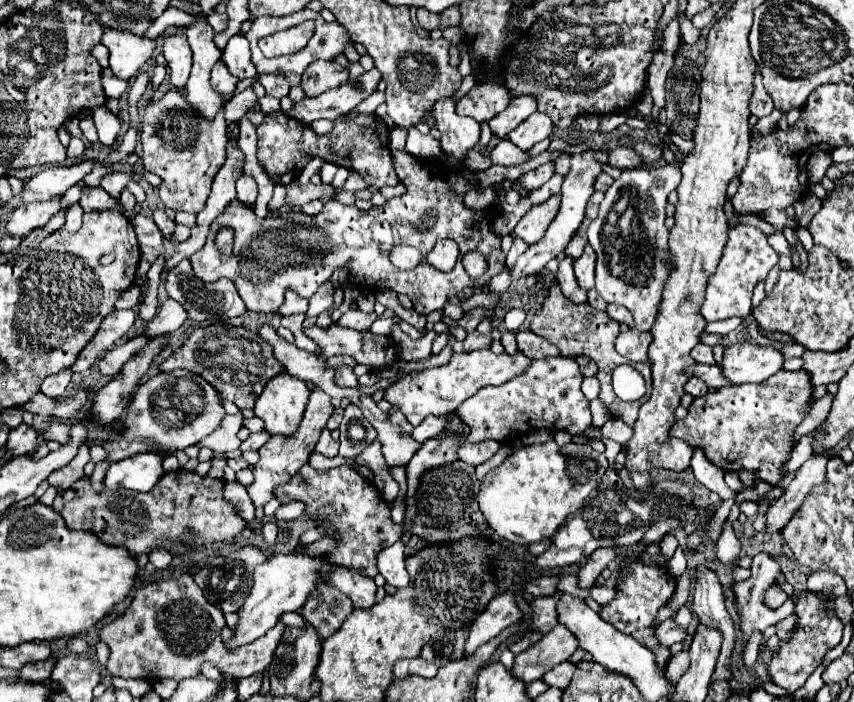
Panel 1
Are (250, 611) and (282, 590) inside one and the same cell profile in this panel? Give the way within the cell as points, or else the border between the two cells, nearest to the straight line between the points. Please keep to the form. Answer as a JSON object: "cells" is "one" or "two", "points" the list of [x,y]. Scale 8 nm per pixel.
{"cells":"one","points":[[266,603]]}

